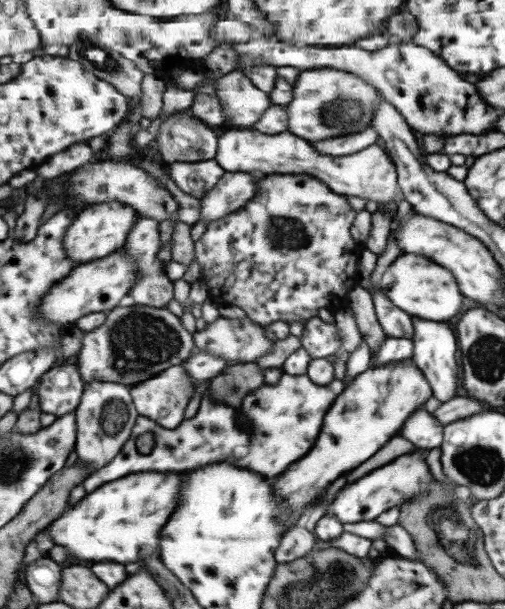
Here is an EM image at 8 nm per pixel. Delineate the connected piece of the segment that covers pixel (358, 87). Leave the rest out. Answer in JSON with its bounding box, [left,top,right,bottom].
[286,68,384,143]

